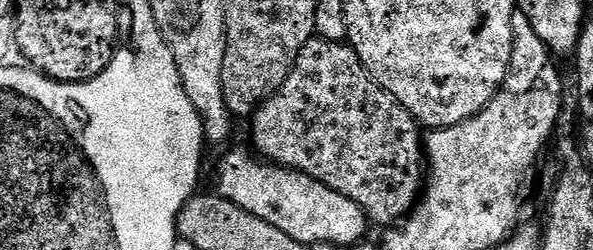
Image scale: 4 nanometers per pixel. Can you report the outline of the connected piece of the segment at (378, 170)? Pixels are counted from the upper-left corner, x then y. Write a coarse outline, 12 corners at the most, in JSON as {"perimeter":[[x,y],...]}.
{"perimeter":[[313,38],[255,151],[403,221],[422,132],[347,43]]}

